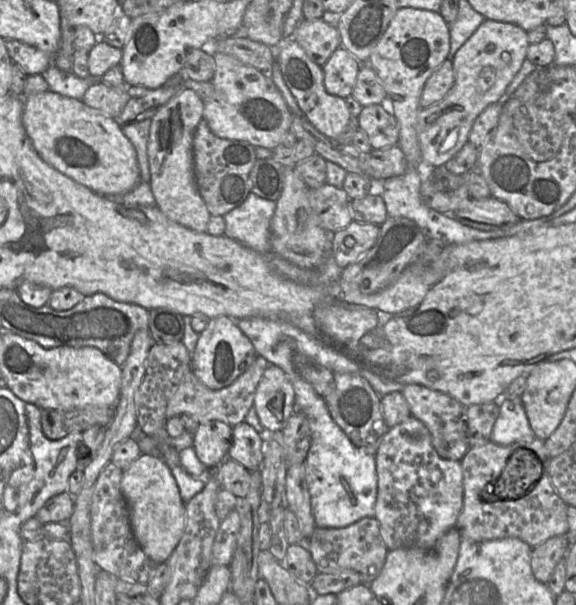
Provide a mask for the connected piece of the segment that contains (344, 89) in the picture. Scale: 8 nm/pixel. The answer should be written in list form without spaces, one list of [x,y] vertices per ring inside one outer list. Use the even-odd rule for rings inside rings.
[[[344,47],[336,49],[322,66],[327,93],[343,99],[350,96],[362,65]]]

